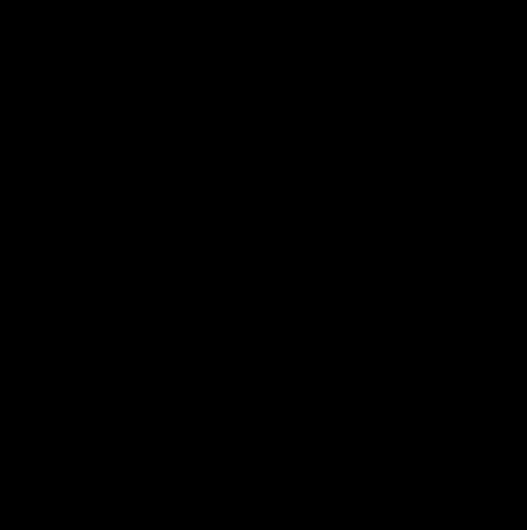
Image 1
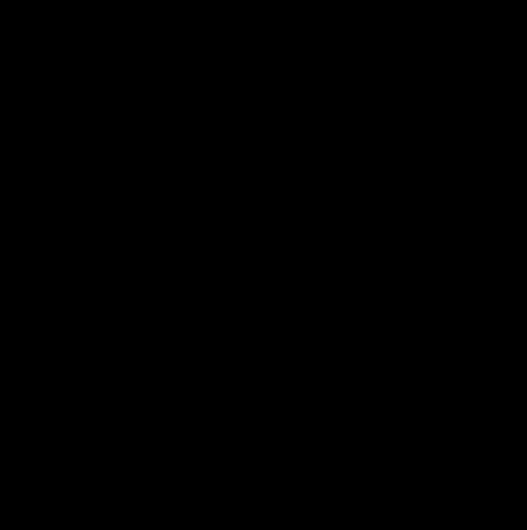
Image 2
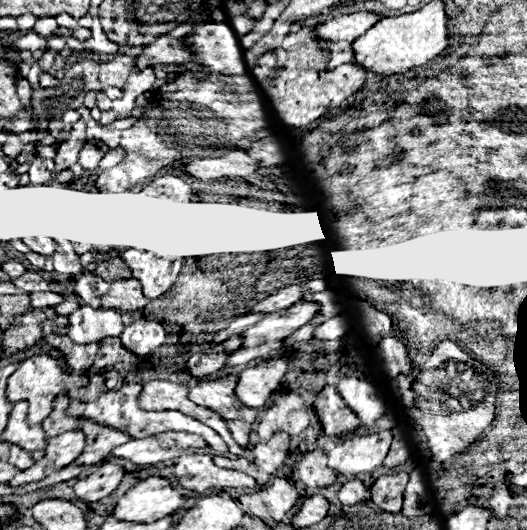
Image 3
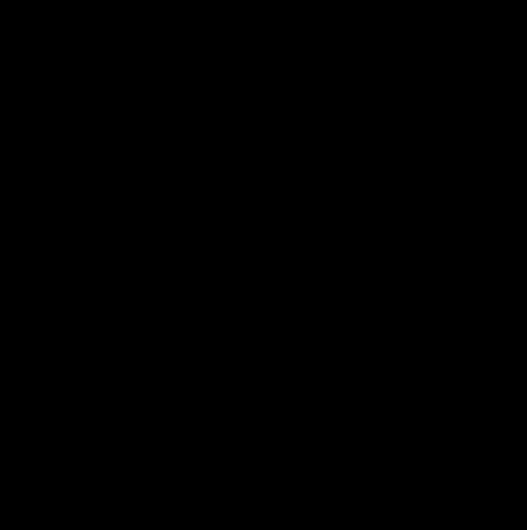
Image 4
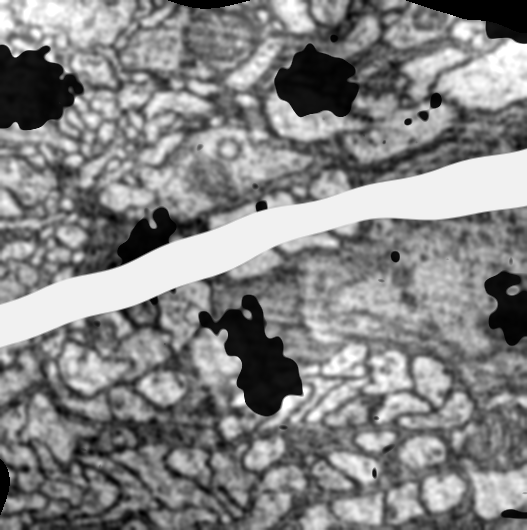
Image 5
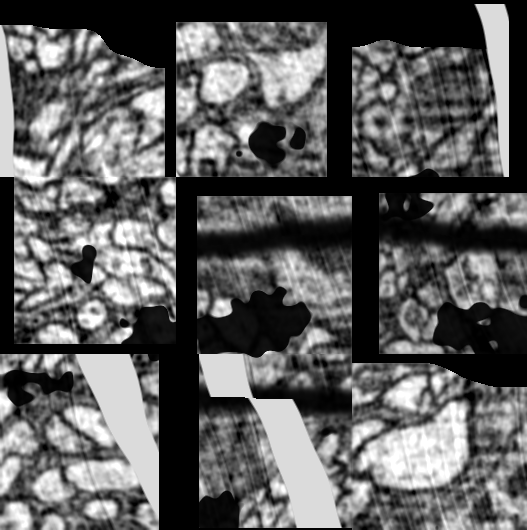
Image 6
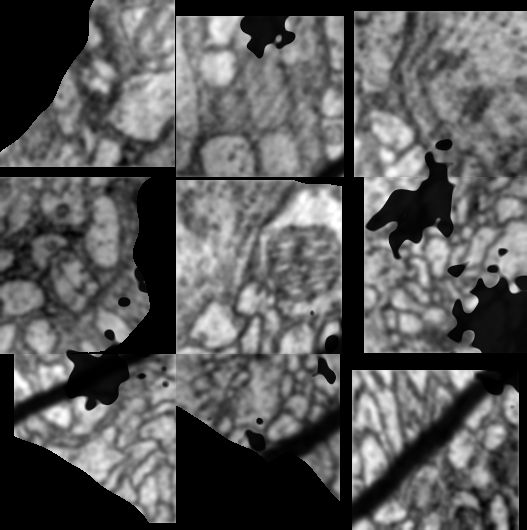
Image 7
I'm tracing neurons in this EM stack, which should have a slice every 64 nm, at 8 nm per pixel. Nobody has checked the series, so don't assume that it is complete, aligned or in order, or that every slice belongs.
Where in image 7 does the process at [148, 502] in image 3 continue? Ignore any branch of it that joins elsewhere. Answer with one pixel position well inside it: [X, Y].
[46, 245]

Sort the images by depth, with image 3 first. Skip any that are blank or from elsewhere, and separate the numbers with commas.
3, 6, 5, 7

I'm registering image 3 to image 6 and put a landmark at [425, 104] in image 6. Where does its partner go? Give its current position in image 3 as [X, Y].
[144, 5]

